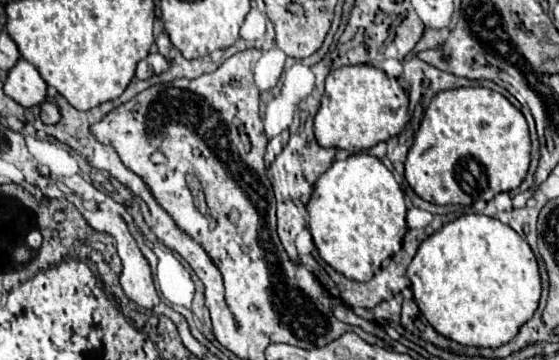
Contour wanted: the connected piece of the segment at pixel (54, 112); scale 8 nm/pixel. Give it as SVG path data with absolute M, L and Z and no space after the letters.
M44 101L44 103L40 105L40 121L46 123L46 125L56 125L56 123L60 121L60 111L58 111L58 107L56 107L54 103Z

